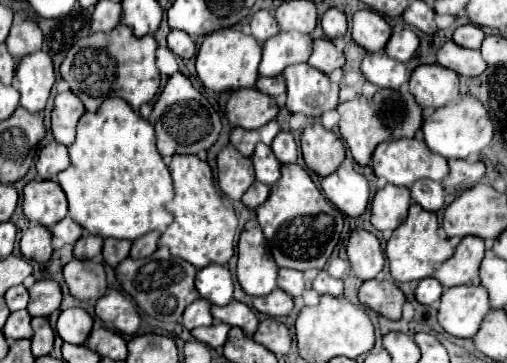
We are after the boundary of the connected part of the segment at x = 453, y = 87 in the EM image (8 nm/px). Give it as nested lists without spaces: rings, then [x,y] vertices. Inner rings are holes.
[[[418,65],[408,81],[408,91],[422,109],[440,109],[460,99],[460,75],[442,65]]]

